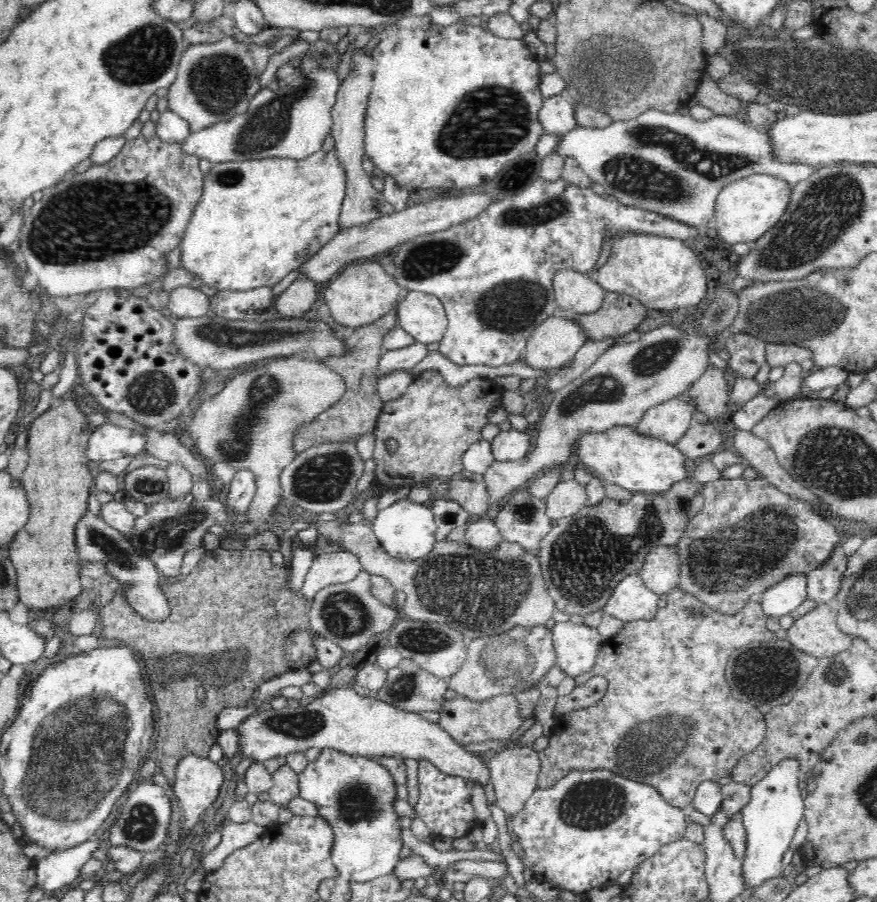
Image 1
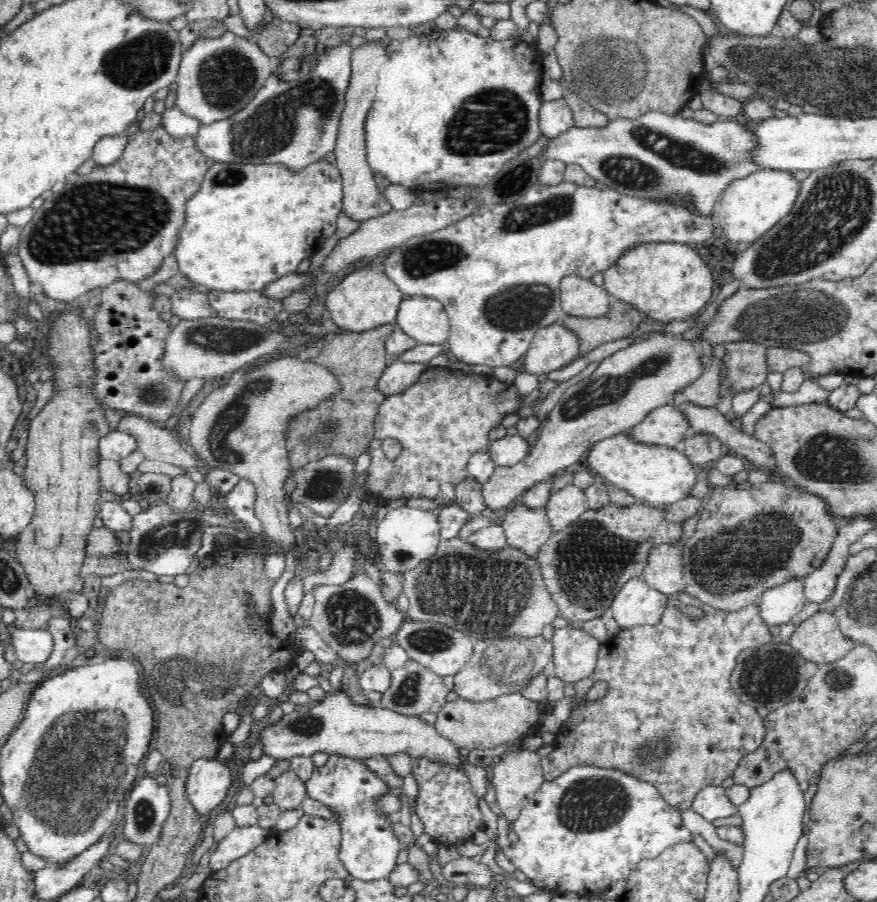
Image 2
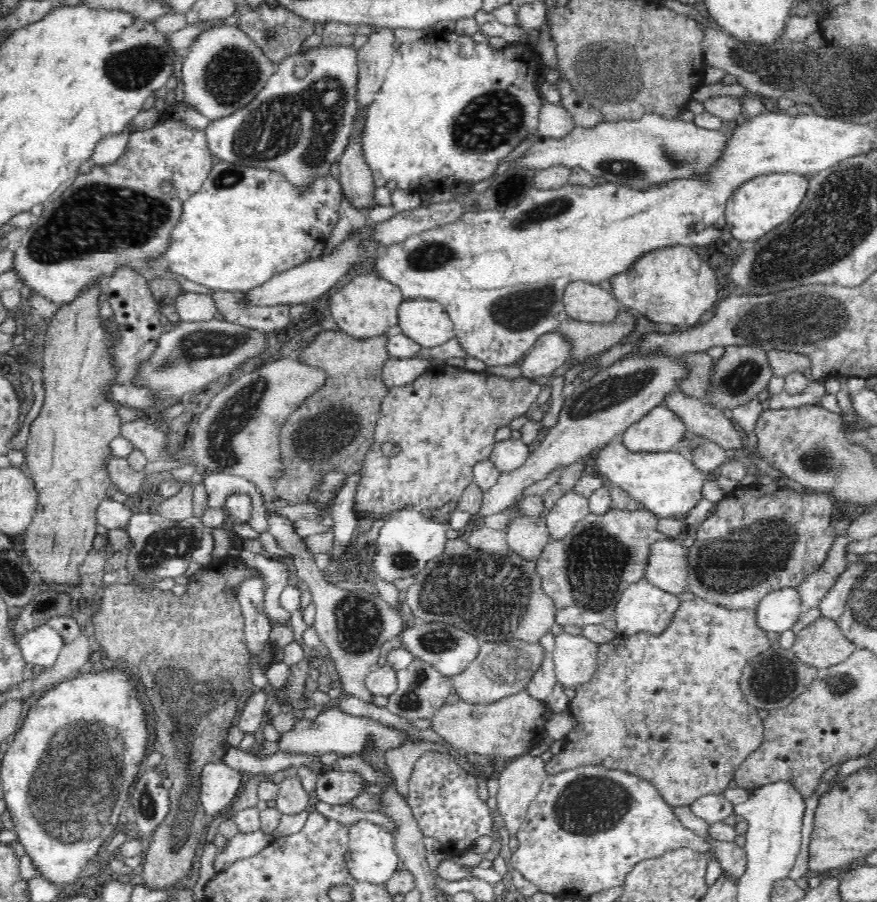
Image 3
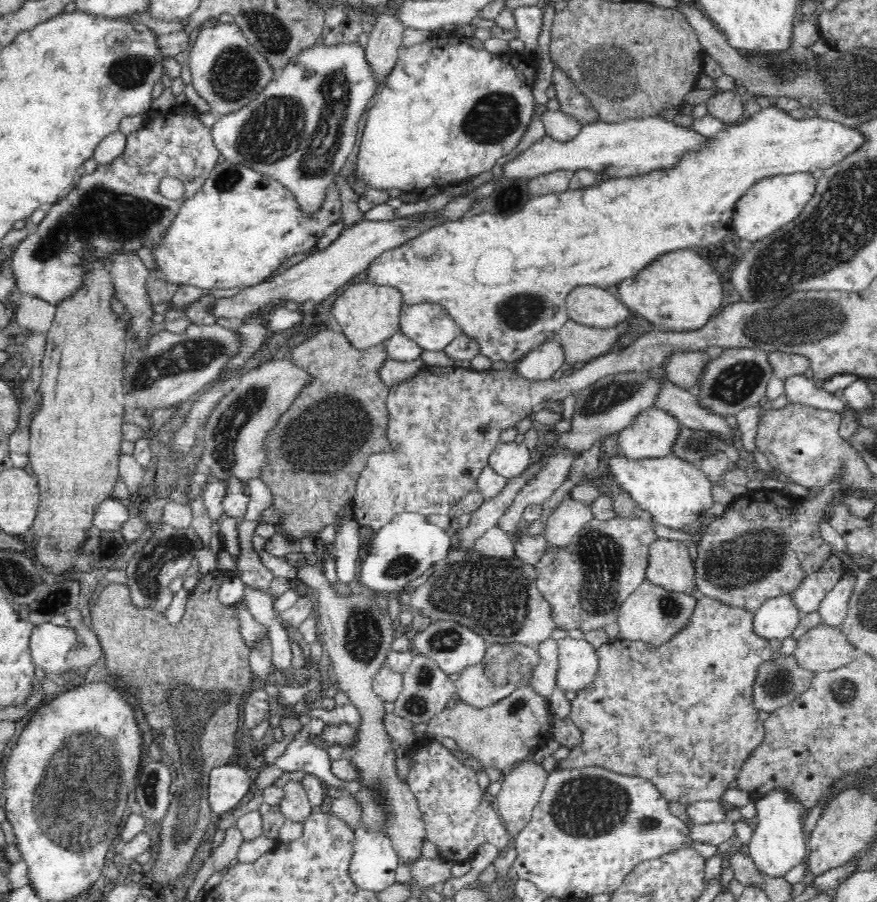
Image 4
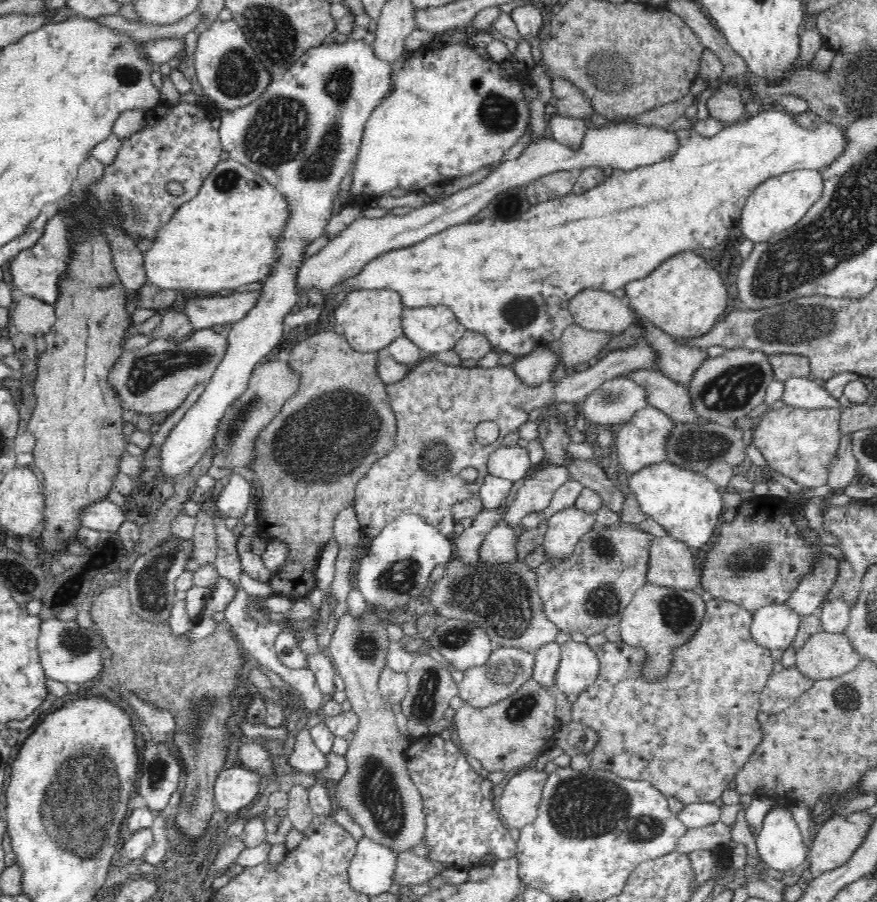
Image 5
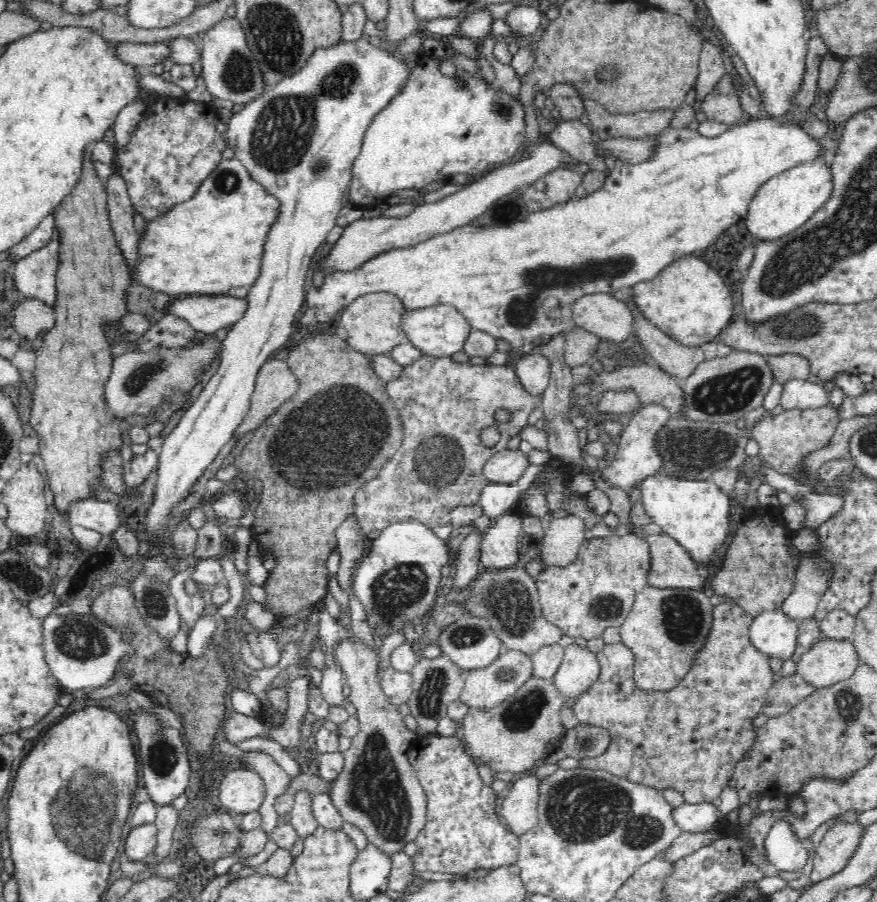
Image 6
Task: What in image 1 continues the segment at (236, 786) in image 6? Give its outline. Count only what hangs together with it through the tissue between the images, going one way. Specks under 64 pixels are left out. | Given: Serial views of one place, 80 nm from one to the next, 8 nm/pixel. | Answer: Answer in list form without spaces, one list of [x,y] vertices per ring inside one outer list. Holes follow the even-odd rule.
[[[188,753],[178,759],[173,770],[171,794],[175,797],[175,804],[179,807],[181,818],[183,818],[181,828],[184,828],[186,832],[196,830],[200,816],[216,801],[223,783],[222,769],[215,762],[208,760],[206,756],[200,757],[198,754]]]

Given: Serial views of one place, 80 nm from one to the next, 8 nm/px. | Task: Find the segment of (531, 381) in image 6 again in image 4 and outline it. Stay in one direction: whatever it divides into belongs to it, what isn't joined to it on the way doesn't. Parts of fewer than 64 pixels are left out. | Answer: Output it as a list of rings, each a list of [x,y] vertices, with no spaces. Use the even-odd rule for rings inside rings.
[[[552,338],[536,345],[534,350],[526,354],[512,367],[526,379],[548,380],[554,372],[565,363],[565,350],[557,338]]]

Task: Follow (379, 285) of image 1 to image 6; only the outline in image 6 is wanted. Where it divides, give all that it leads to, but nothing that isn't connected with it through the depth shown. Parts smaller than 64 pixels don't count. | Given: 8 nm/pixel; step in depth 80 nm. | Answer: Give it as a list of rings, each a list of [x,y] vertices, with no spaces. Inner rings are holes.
[[[377,292],[358,295],[340,311],[339,324],[347,330],[347,343],[353,350],[366,356],[390,354],[392,348],[408,342],[402,328],[402,317],[406,308],[400,297],[389,292]]]

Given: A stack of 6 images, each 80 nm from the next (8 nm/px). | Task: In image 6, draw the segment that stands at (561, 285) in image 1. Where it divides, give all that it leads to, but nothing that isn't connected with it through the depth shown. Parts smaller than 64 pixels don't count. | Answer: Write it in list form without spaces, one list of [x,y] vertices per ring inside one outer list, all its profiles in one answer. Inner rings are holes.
[[[592,293],[579,296],[571,306],[574,322],[602,340],[624,342],[633,332],[633,314],[625,301],[617,300],[611,293]]]

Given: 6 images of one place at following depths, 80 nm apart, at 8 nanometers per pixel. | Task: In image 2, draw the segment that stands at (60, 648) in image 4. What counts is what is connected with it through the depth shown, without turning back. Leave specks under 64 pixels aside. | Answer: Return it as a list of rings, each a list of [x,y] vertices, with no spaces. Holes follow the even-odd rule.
[[[6,622],[4,632],[6,632],[8,648],[12,648],[16,660],[24,662],[28,668],[32,668],[36,664],[40,664],[40,667],[42,667],[54,650],[54,640],[50,632],[30,630],[18,626],[16,622],[13,624]]]

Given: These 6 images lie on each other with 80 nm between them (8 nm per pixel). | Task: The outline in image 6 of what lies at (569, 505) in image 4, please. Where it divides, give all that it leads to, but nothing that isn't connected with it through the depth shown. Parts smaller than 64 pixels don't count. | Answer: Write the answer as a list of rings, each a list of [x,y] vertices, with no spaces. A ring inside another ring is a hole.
[[[570,513],[552,518],[547,525],[547,530],[541,535],[543,562],[546,566],[568,566],[576,559],[586,538],[586,521]]]

